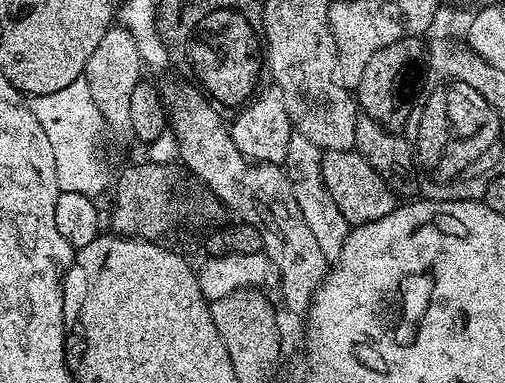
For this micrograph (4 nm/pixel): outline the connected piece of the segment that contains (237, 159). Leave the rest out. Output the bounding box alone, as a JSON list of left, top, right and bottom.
[168,94,328,315]

